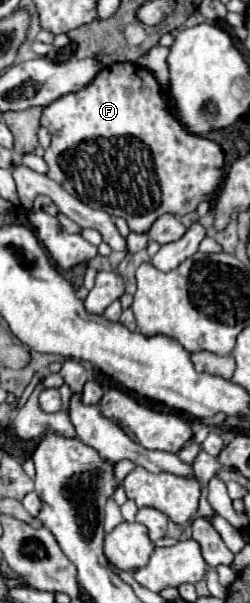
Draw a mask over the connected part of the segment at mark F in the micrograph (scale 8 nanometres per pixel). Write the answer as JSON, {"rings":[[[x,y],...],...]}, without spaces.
{"rings":[[[132,62],[106,66],[86,88],[64,94],[48,104],[42,112],[40,124],[52,136],[52,144],[44,152],[44,160],[48,164],[46,176],[90,208],[124,218],[130,230],[138,234],[148,232],[152,222],[166,212],[174,216],[194,212],[202,198],[212,198],[224,172],[224,154],[218,144],[204,136],[190,134],[176,120],[166,94],[152,72]]]}

